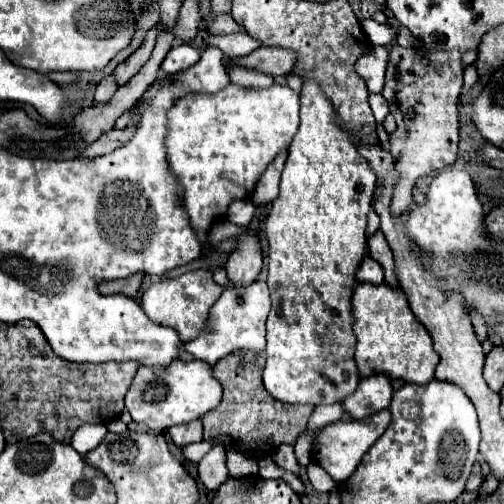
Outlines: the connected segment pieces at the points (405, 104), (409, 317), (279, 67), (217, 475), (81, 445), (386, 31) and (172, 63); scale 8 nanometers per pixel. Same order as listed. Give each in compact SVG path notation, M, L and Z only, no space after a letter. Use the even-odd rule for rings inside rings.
M398 44L392 46L386 70L386 82L382 96L390 104L390 114L396 118L398 128L390 134L390 154L394 158L394 166L398 172L398 180L392 190L390 212L392 216L400 216L408 212L412 206L412 190L418 178L430 176L434 170L440 170L448 164L454 164L458 154L458 96L462 90L462 54L458 50L426 50L426 48L402 48Z
M358 284L352 294L352 316L356 334L356 364L360 378L386 374L392 380L402 380L426 386L434 378L434 368L440 356L432 348L430 334L414 318L402 290L392 290L384 284Z
M260 46L258 50L250 52L244 58L236 58L236 64L244 66L244 68L256 68L262 70L270 76L276 74L290 74L294 64L296 64L296 52L284 48L284 46Z
M212 444L210 452L198 462L198 476L208 490L218 490L228 480L224 444Z
M82 424L74 434L72 434L72 442L70 446L76 448L76 452L80 452L82 456L90 450L94 450L100 440L104 438L106 434L106 426L104 424Z
M372 18L368 20L362 20L362 30L366 32L368 40L372 44L392 44L396 38L398 38L398 30L392 28L390 24L380 24L380 22L374 22Z
M182 44L182 46L174 46L168 56L164 58L162 64L162 72L174 74L174 72L182 72L184 68L190 68L192 64L196 64L196 60L200 60L200 50L196 50L190 44Z

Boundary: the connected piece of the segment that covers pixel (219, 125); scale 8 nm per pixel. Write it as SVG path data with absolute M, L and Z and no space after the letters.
M228 84L216 94L190 92L178 98L172 108L166 112L168 132L166 132L166 158L170 172L180 186L180 200L184 210L190 216L190 226L198 236L202 246L208 246L208 230L214 220L224 220L230 202L250 198L260 176L268 164L280 154L286 152L294 132L300 124L300 96L290 86L272 84L270 88L242 88L238 84Z

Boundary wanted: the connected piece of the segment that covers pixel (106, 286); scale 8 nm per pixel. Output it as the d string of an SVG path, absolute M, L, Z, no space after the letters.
M134 274L124 280L106 280L106 282L100 282L98 292L100 294L124 294L124 296L134 298L142 284L142 278L144 278L144 274Z

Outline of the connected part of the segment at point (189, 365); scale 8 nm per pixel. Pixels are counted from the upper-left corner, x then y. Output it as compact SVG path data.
M180 358L172 360L170 366L140 366L132 388L126 394L126 408L134 422L146 424L150 430L166 430L176 424L192 422L212 408L216 408L222 400L220 382L212 376L212 366L204 360L184 362Z

